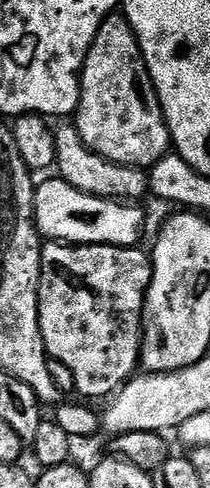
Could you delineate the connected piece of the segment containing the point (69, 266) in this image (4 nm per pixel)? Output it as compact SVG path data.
M48 242L43 248L41 257L41 277L39 278L39 324L41 325L41 337L45 341L45 349L51 359L61 361L61 365L69 368L73 373L75 391L84 400L103 399L114 396L115 392L136 374L140 366L139 351L143 347L143 306L147 300L147 290L151 284L151 257L145 250L139 251L138 246L134 247L112 247L110 245L68 245L66 243Z

